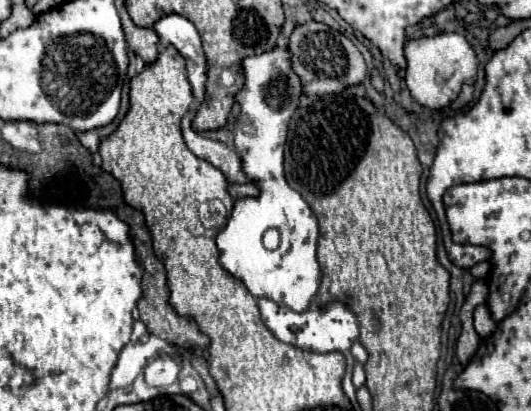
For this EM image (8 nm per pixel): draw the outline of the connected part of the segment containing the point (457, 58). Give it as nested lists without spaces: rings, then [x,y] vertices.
[[[443,32],[437,36],[423,36],[417,40],[409,40],[405,44],[407,58],[407,76],[405,84],[411,96],[425,108],[445,108],[449,106],[463,84],[475,84],[477,80],[477,54],[465,36],[457,32]]]

